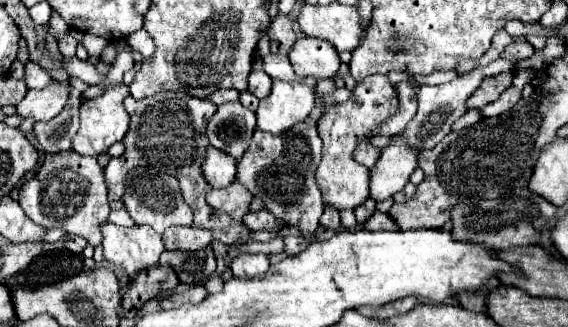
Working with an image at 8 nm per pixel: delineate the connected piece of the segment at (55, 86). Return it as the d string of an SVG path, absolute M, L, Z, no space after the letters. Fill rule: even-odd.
M52 81L44 89L28 89L26 97L16 105L18 115L34 117L36 121L50 121L56 117L70 99L72 85L62 81Z

